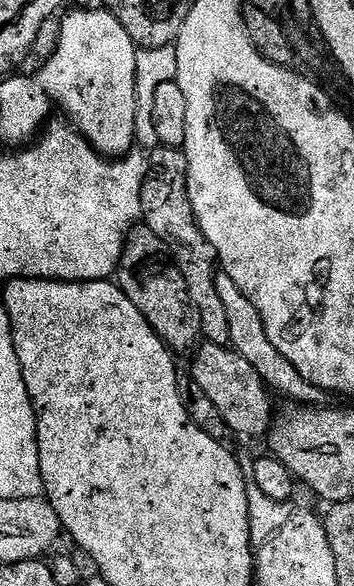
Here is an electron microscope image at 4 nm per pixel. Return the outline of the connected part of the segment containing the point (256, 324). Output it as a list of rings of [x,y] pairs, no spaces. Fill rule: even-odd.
[[[223,271],[218,272],[215,288],[219,291],[219,300],[223,303],[227,314],[227,324],[231,330],[229,345],[236,353],[243,355],[243,359],[247,359],[247,363],[251,363],[251,367],[255,367],[255,375],[259,375],[259,379],[263,379],[265,386],[278,398],[280,398],[279,396],[285,397],[281,399],[289,403],[314,407],[328,406],[331,401],[329,392],[326,389],[315,387],[310,381],[303,379],[303,375],[299,375],[299,371],[295,371],[295,366],[287,363],[284,355],[279,355],[275,343],[271,343],[271,339],[267,339],[267,327],[263,327],[263,315],[259,315],[259,307],[255,307],[255,303],[251,303],[251,299],[247,299],[247,295],[243,295],[243,291],[239,291],[239,287],[235,287],[235,279],[231,279],[231,275],[227,275]]]

